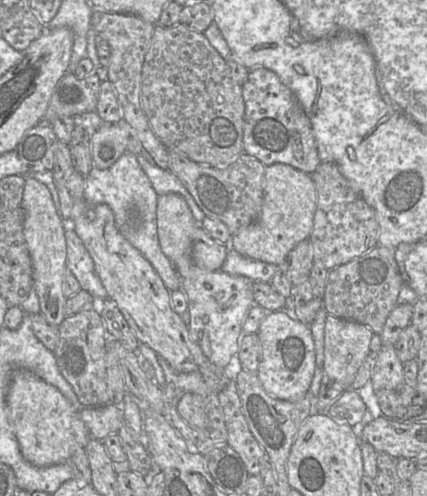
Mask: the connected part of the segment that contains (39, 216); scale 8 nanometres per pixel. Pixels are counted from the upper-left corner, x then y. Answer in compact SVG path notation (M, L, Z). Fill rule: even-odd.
M27 178L21 203L23 233L32 262L33 287L38 295L40 313L52 327L59 327L65 319L64 273L66 269L66 241L64 220L54 206L49 189L33 178Z

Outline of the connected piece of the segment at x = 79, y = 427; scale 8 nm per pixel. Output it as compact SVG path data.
M28 370L13 374L6 395L7 416L23 458L37 467L67 462L79 448L86 448L90 433L80 411L53 385Z

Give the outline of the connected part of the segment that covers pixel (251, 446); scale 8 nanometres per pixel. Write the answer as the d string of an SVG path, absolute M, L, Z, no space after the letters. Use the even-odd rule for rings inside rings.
M229 380L218 398L224 414L228 445L238 453L249 475L259 475L268 456L249 430L236 391L236 381Z

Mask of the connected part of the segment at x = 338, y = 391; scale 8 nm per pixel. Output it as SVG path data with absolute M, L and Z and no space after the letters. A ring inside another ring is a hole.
M328 314L324 333L324 363L320 391L314 399L314 411L326 412L344 391L351 387L355 375L369 353L373 331L354 320L345 320Z

